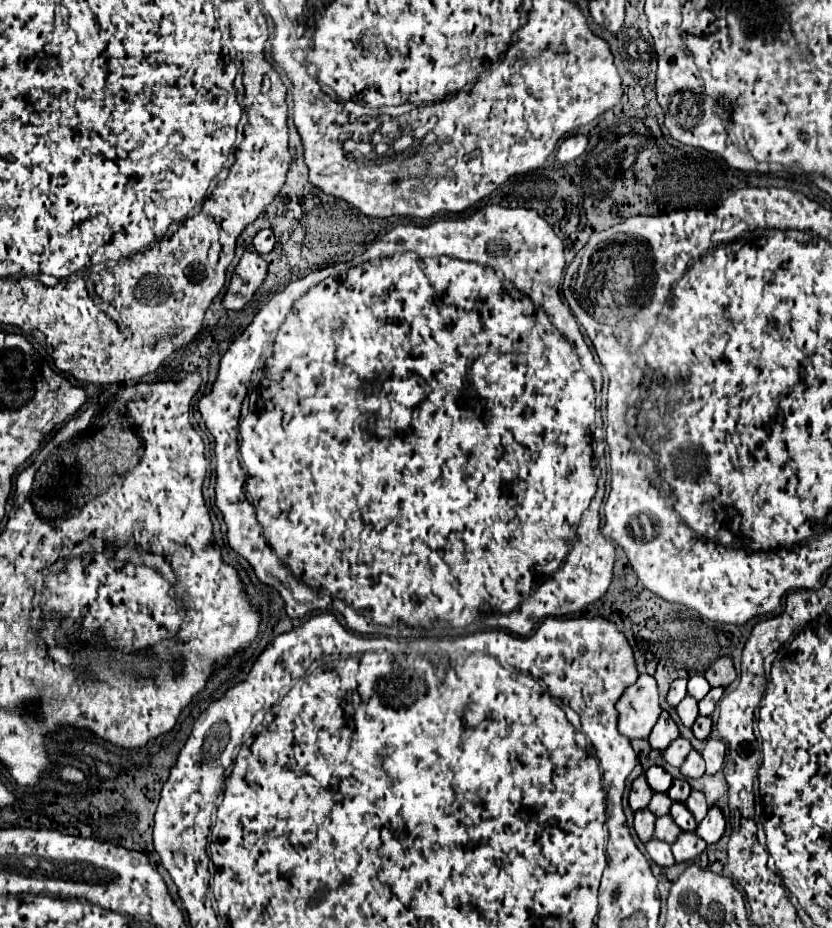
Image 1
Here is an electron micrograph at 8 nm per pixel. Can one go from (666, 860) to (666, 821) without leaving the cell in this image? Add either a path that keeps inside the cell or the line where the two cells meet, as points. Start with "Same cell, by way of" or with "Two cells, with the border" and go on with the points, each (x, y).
Two cells, with the border (653, 837), (658, 838), (658, 840), (663, 840), (664, 842), (668, 842), (668, 844), (671, 845)

